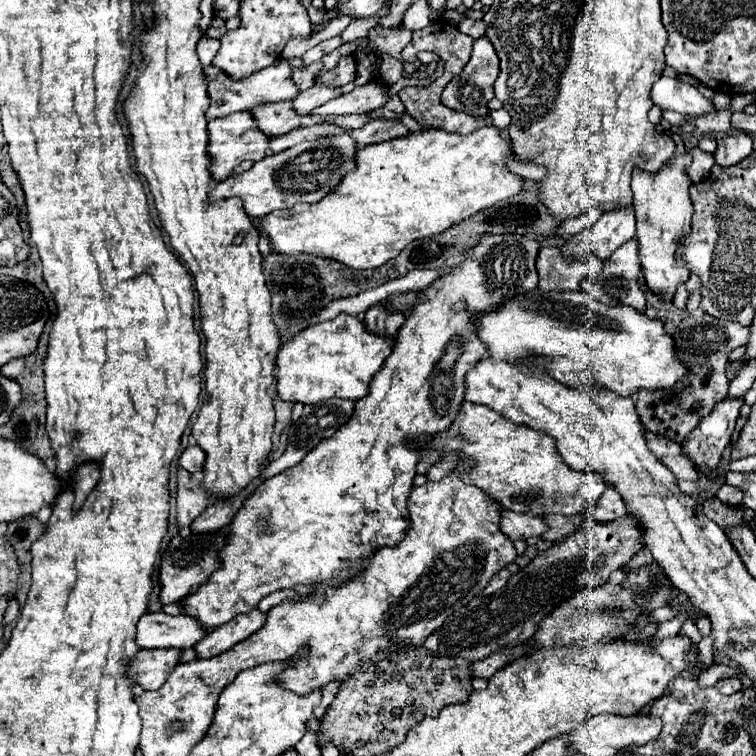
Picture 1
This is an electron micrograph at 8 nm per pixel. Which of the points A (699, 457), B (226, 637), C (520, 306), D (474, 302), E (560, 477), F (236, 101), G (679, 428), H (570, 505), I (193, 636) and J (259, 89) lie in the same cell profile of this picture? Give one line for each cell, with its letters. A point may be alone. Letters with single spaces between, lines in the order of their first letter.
A
B
C
D
E H
F J
G
I

